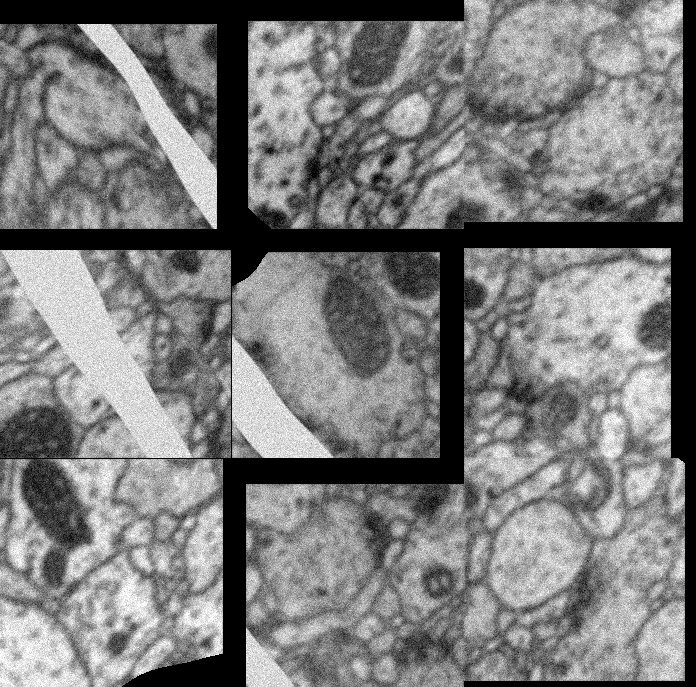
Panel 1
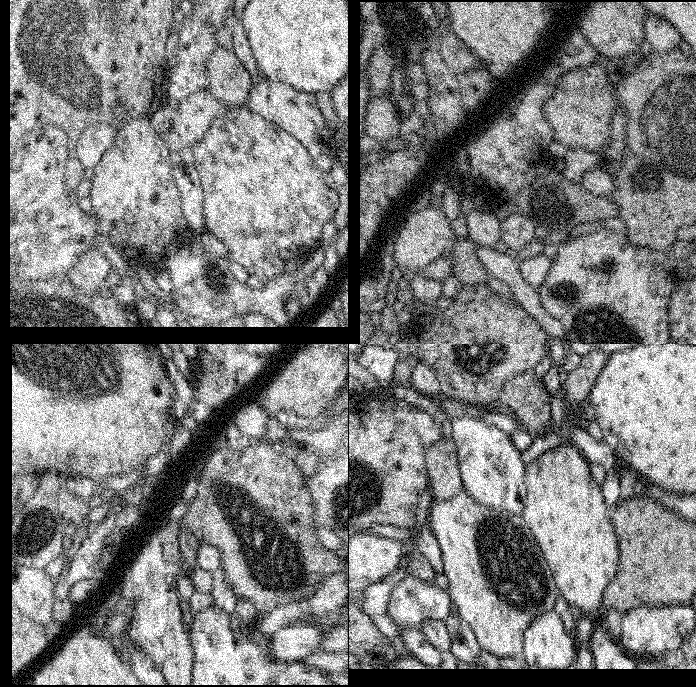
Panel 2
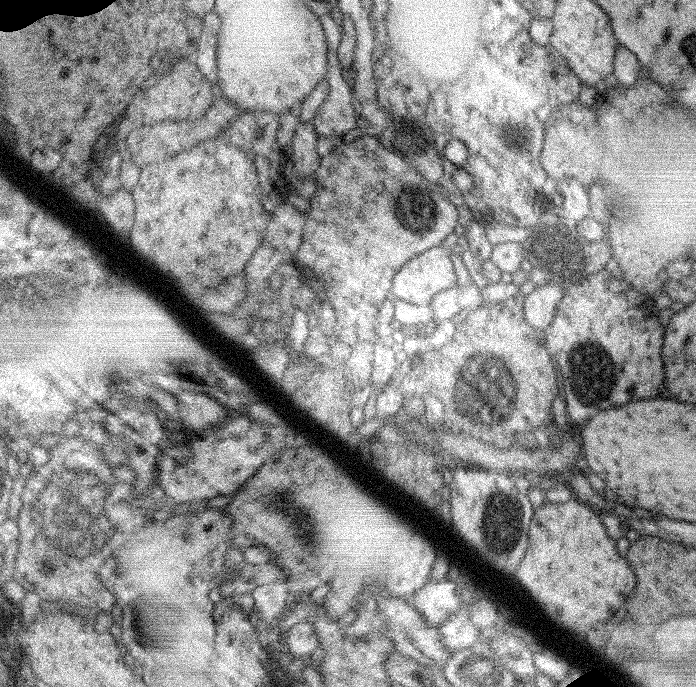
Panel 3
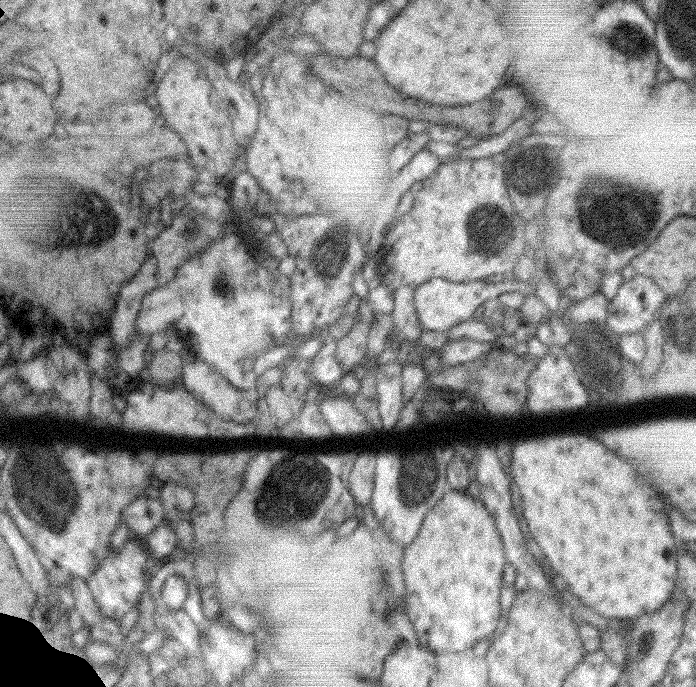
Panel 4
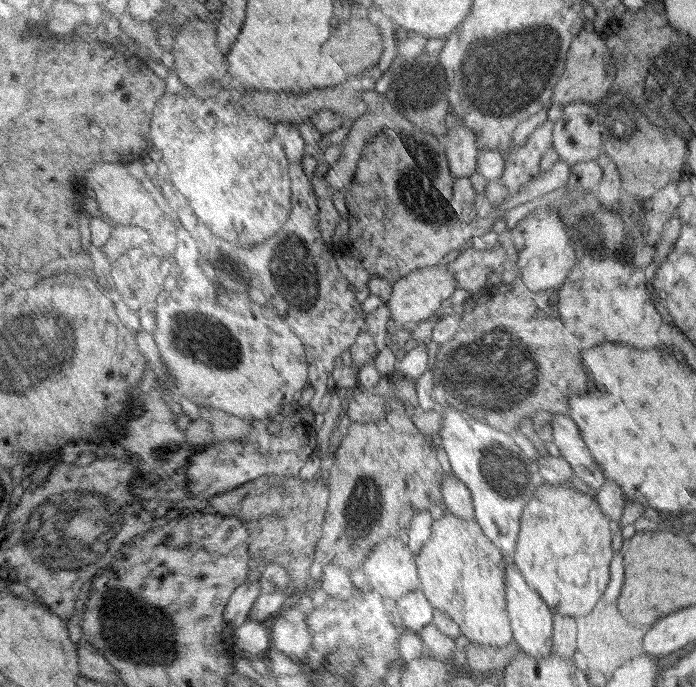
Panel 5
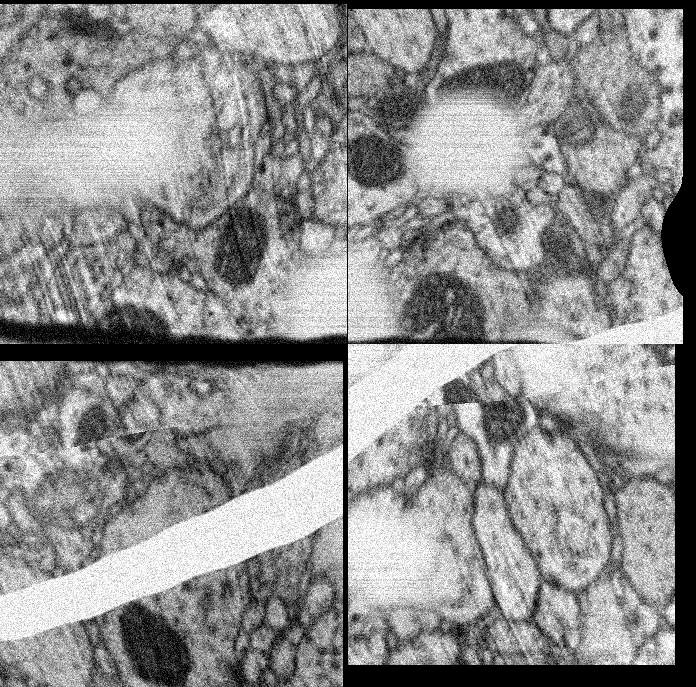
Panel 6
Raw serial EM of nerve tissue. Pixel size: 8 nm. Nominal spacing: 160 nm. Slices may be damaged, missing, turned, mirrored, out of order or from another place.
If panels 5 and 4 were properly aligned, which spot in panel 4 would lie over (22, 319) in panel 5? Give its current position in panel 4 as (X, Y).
(58, 182)

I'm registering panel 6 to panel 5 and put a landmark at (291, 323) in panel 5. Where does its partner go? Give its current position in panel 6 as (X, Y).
(229, 310)

